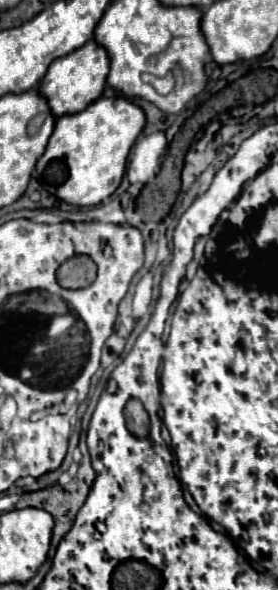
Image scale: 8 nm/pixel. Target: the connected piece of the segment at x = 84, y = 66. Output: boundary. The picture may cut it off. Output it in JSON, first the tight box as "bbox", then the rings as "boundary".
{"bbox":[39,40,109,116],"boundary":[[[89,40],[79,50],[63,56],[63,58],[57,58],[57,62],[53,62],[49,66],[45,78],[41,80],[39,90],[41,90],[41,94],[45,94],[45,98],[49,98],[53,116],[77,114],[77,112],[85,110],[89,104],[93,104],[103,94],[107,74],[109,74],[107,50],[101,44],[97,44],[95,40]]]}

